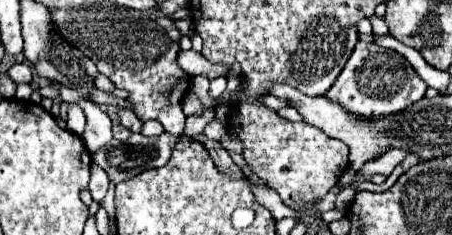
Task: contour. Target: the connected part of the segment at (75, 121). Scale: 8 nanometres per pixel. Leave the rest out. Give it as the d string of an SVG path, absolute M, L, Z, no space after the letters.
M70 105L70 109L68 109L68 121L66 121L66 123L68 123L68 129L70 129L72 133L82 135L86 117L84 117L84 113L82 113L82 109L80 109L78 105Z

